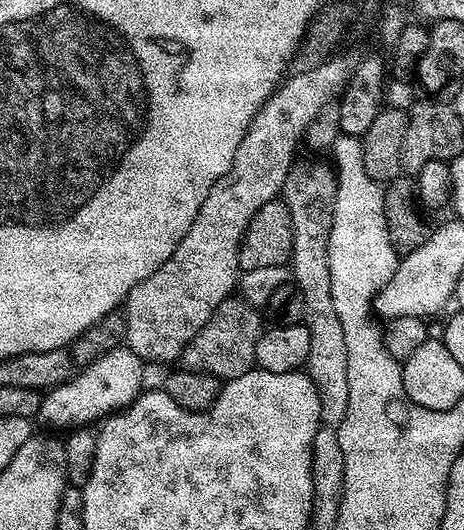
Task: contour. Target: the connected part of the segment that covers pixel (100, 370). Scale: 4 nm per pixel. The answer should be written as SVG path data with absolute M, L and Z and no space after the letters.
M123 345L112 349L112 353L104 353L100 361L92 361L92 365L81 368L71 379L59 382L51 391L45 392L37 418L43 419L50 427L65 429L97 424L138 398L144 387L142 367L143 359L129 347Z

